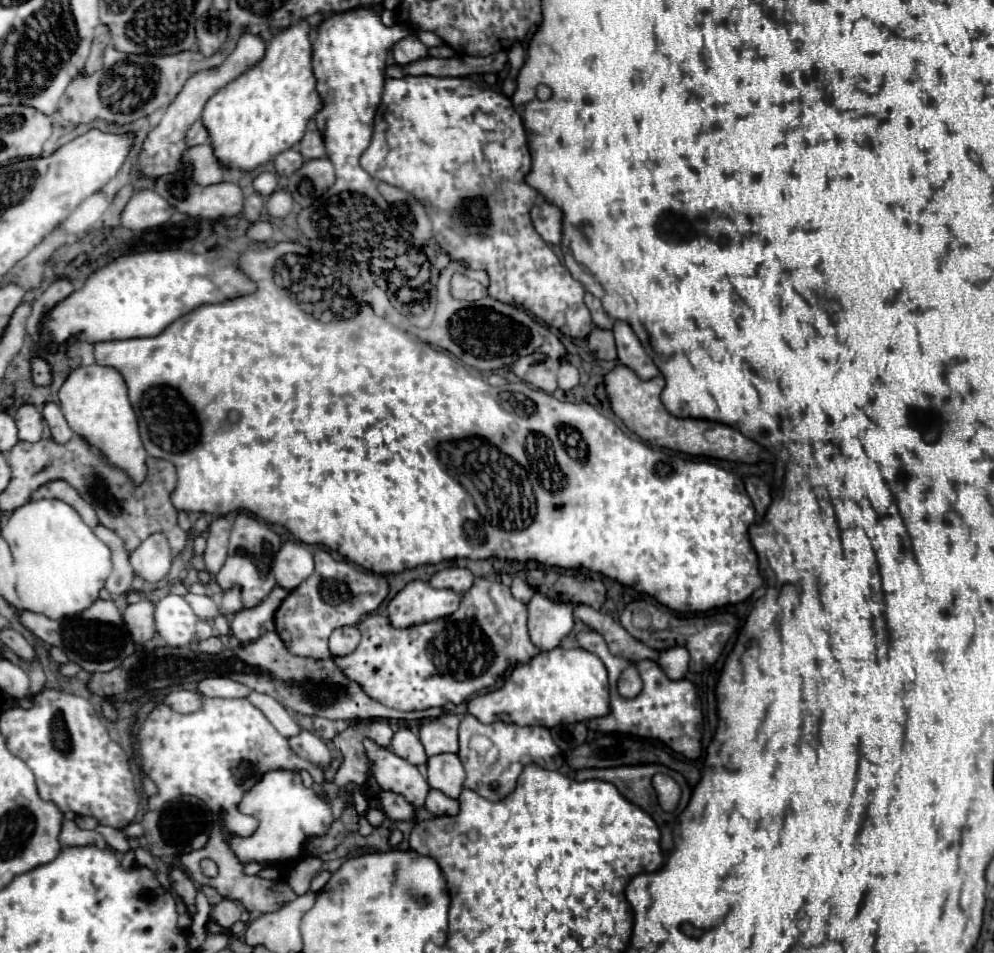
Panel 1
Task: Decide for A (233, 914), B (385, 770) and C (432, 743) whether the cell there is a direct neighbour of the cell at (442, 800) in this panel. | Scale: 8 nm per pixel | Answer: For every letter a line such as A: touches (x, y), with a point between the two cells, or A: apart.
A: apart
B: touches (426, 797)
C: apart

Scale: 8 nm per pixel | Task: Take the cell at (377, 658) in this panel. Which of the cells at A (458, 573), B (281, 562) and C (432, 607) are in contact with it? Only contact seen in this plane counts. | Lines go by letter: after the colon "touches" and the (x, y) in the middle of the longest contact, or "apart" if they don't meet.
A: touches (469, 587)
B: apart
C: touches (423, 622)

